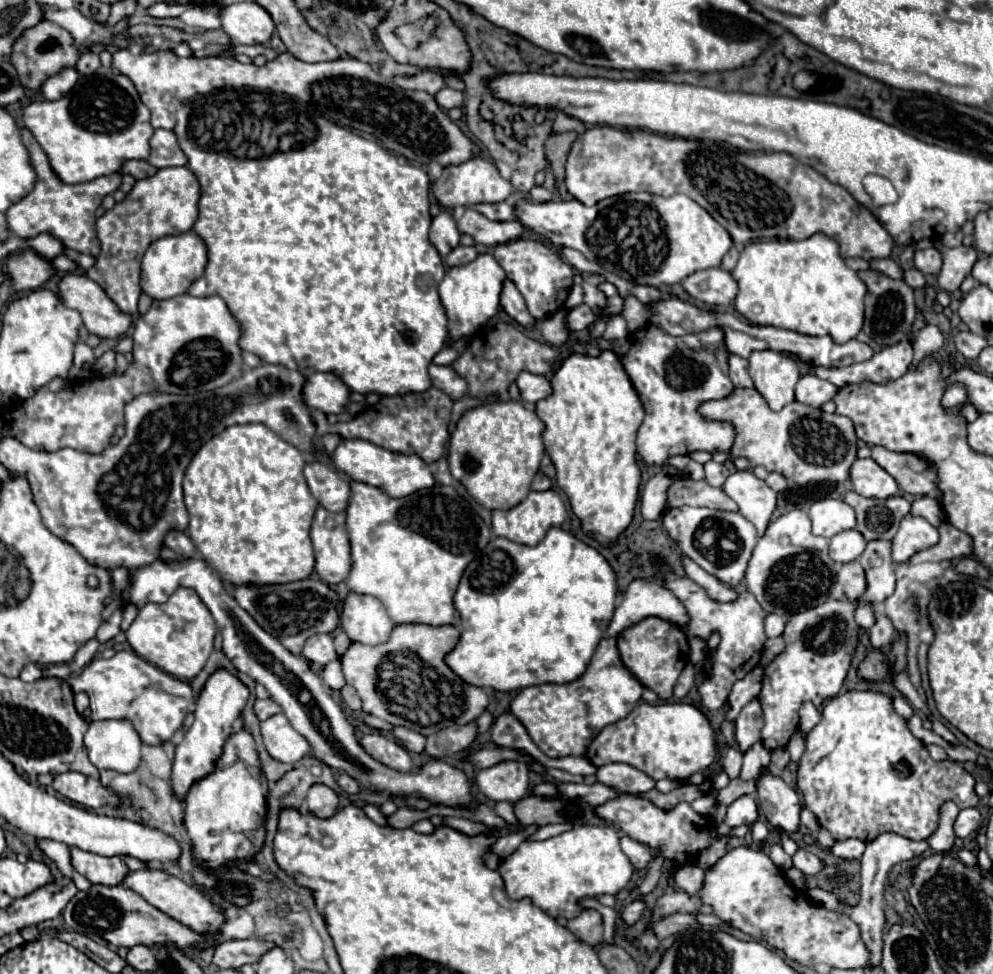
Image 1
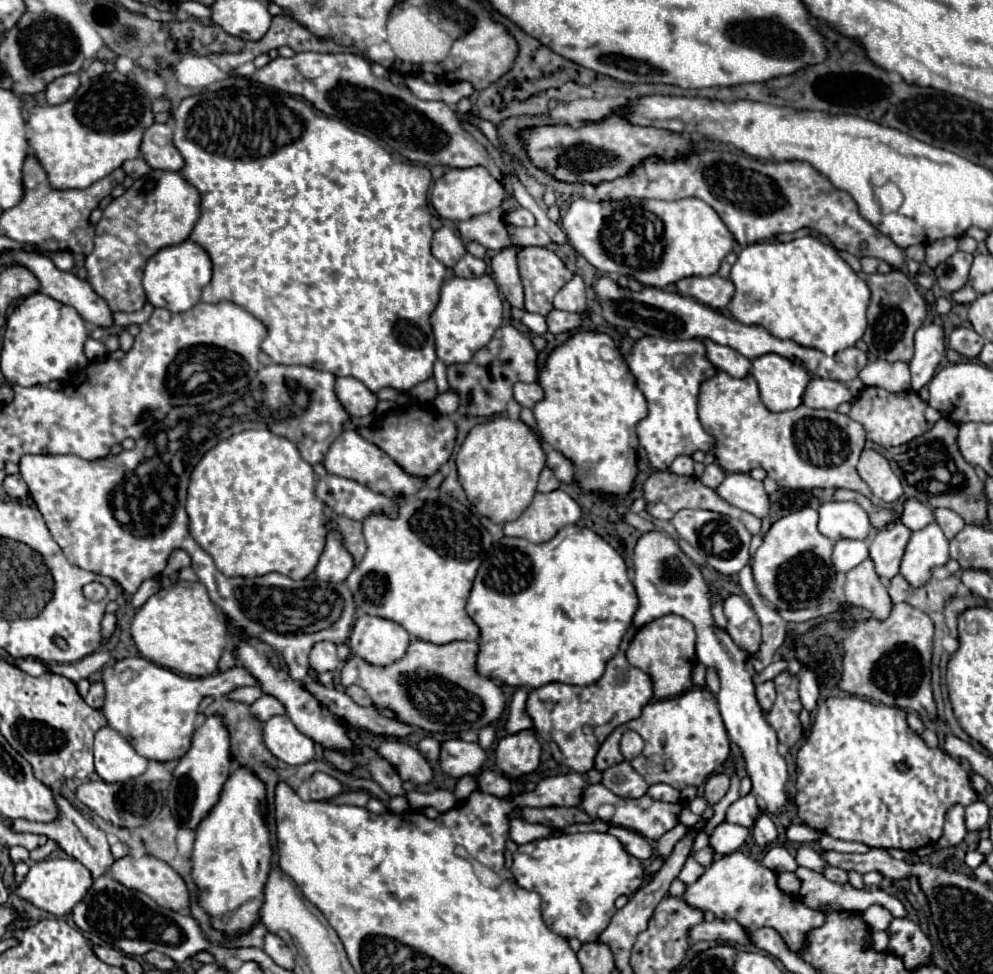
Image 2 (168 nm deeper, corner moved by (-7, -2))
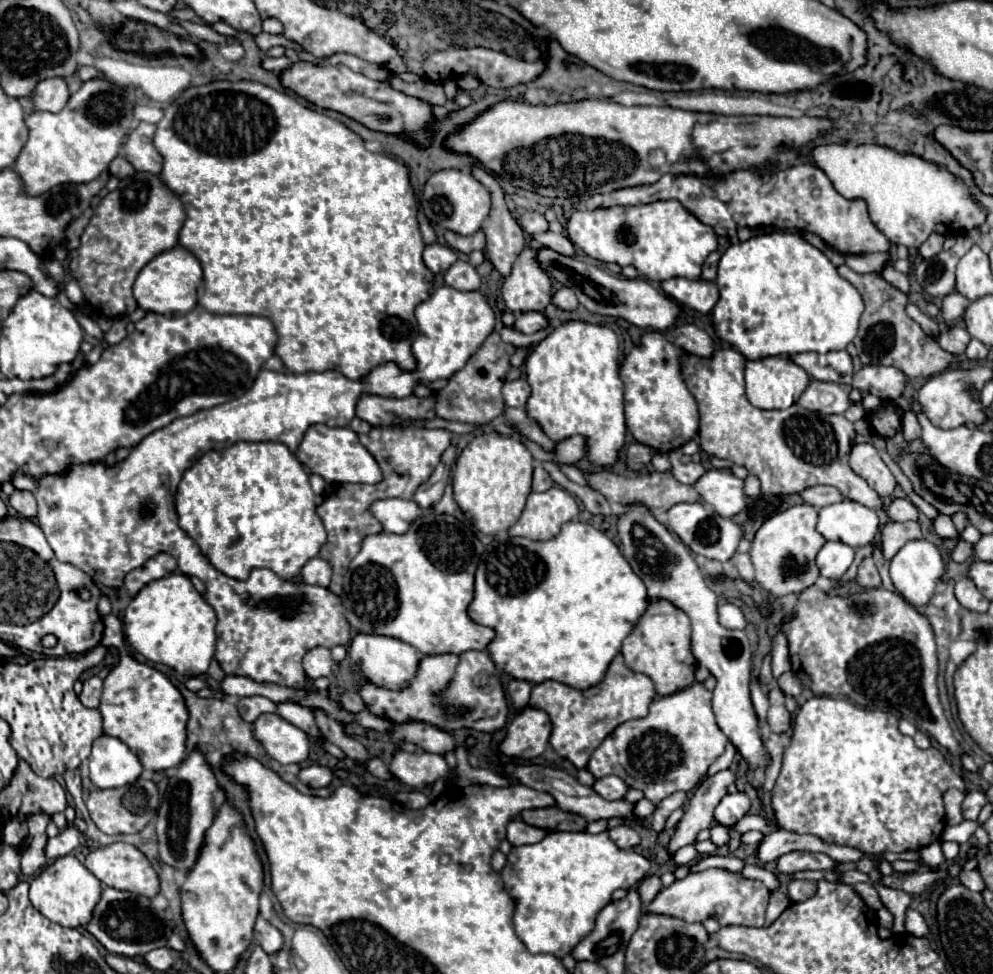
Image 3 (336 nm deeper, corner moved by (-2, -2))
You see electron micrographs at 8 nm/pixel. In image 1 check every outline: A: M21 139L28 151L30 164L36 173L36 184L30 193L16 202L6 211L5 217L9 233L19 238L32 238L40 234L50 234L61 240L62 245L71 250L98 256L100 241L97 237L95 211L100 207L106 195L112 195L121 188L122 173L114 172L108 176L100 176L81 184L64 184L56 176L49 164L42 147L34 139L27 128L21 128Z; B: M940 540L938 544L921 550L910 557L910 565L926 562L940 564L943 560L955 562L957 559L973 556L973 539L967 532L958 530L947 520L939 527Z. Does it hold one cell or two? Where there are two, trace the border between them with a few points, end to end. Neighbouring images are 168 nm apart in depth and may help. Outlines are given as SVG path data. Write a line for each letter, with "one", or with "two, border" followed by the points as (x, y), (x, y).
A: one
B: one

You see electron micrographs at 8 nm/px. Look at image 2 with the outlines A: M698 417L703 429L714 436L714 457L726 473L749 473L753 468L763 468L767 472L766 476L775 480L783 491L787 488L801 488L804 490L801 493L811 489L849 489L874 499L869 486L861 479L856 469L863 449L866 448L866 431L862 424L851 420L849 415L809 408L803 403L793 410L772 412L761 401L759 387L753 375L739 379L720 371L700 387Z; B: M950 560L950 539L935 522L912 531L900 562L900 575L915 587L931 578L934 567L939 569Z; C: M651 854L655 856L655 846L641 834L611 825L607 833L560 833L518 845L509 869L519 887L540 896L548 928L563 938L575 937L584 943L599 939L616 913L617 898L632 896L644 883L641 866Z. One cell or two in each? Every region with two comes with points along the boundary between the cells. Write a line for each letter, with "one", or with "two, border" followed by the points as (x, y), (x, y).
A: one
B: one
C: two, border (607, 833), (610, 833), (629, 853), (644, 862)

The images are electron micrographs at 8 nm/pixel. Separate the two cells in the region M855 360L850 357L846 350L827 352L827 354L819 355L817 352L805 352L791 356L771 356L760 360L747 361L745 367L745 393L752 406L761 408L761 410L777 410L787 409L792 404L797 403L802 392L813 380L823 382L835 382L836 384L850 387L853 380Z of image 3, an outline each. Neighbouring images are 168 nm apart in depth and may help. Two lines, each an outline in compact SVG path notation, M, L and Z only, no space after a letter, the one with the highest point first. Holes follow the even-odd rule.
M846 350L827 352L819 355L817 352L805 352L791 355L791 360L804 368L813 380L835 382L850 387L853 380L855 360Z
M771 356L747 361L745 367L745 393L752 406L761 410L787 409L797 403L802 392L811 382L811 376L791 360L790 356Z

